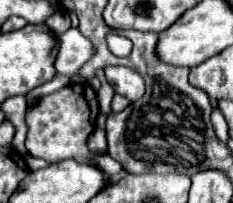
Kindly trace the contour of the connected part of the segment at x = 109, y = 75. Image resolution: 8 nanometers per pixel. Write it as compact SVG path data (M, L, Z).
M106 67L106 79L114 87L116 93L124 95L130 101L136 101L144 95L144 81L142 77L128 67Z

